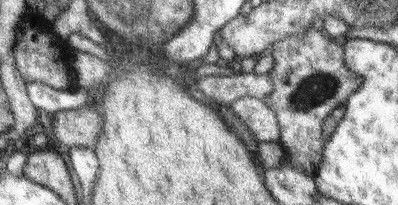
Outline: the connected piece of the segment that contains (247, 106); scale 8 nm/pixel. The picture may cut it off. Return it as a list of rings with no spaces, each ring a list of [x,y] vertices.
[[[243,97],[229,104],[231,110],[245,122],[251,133],[261,142],[278,142],[280,123],[275,111],[260,98]]]

